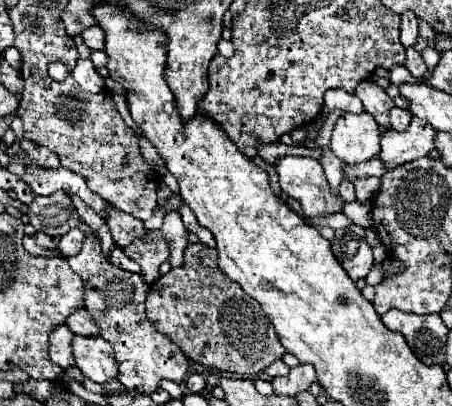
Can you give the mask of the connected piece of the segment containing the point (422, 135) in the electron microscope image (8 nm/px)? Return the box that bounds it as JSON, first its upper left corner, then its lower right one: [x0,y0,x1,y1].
[378,115,436,169]

